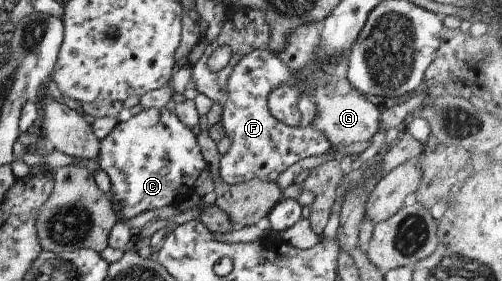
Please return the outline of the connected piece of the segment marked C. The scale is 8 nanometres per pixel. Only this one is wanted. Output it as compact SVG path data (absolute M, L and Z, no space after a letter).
M149 108L132 115L127 121L119 122L115 129L100 141L97 161L100 169L110 177L111 199L113 199L113 203L120 203L122 217L119 218L119 221L125 223L127 220L149 210L159 211L168 205L180 207L195 193L195 182L201 172L207 169L207 163L197 142L197 136L193 134L188 125L185 125L173 112L169 112L166 108Z

